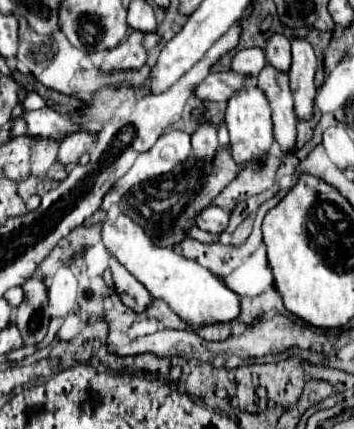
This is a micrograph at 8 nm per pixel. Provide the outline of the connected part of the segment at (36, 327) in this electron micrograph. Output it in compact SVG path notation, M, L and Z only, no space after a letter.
M32 276L22 284L24 300L16 308L16 326L24 338L24 344L40 344L48 332L50 316L46 314L48 290L42 278Z

